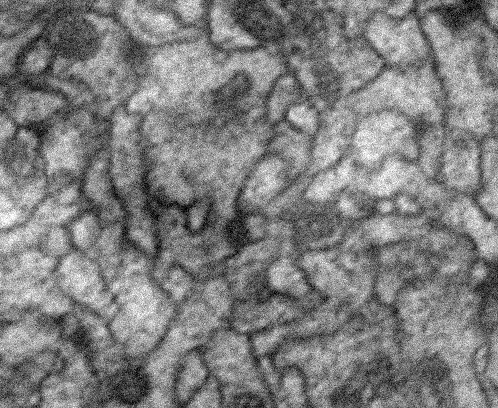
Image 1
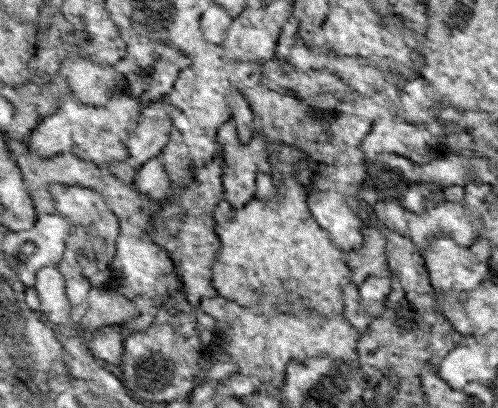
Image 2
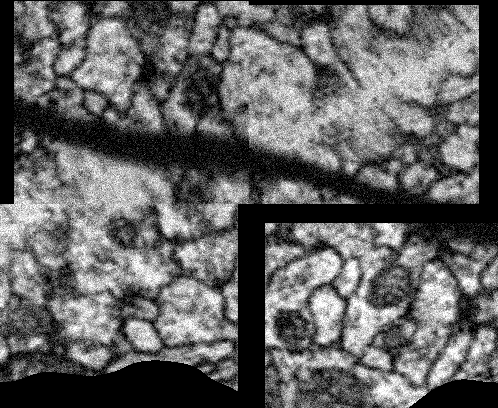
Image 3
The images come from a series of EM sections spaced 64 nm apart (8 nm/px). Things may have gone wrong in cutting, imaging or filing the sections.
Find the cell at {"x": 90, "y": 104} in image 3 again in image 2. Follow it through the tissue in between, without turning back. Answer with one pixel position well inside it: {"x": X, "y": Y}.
{"x": 481, "y": 249}

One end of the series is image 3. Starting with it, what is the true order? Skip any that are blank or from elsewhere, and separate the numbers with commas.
3, 2, 1

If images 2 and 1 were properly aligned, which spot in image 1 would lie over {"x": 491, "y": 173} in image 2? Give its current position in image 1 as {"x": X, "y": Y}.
{"x": 422, "y": 225}

